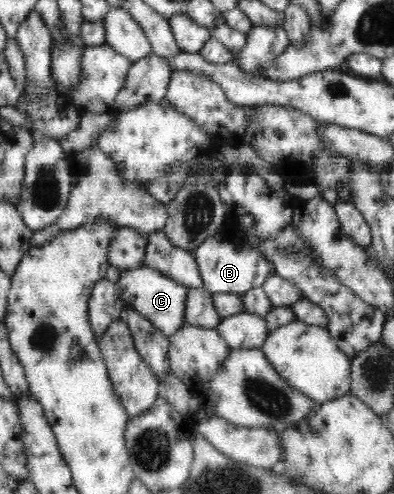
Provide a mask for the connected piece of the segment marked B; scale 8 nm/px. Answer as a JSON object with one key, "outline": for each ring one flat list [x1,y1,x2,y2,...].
{"outline":[[216,234,206,242,200,244,194,251,194,258,203,288,210,294,243,294,252,289,261,287,268,276,276,275,272,262,264,258,264,254,257,253,256,249,244,241,222,234]]}

